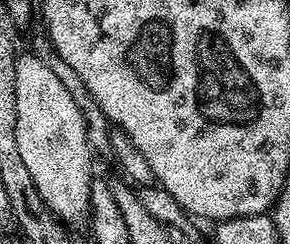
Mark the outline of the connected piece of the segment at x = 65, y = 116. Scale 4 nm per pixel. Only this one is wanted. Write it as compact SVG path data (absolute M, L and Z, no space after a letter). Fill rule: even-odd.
M23 53L16 64L16 148L28 167L28 172L40 192L40 200L48 206L59 222L74 228L77 222L85 223L90 213L90 141L84 132L84 116L76 109L72 95L64 84L60 84L56 72L52 72L49 61L44 57Z

